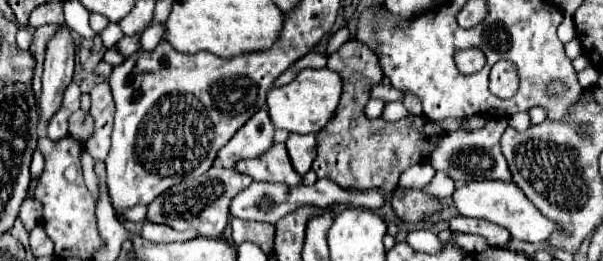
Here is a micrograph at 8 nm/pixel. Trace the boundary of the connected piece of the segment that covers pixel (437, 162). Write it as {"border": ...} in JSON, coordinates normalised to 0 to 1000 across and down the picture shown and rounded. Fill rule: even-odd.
{"border":[[[813,452],[803,490],[773,506],[756,498],[743,506],[733,529],[733,552],[723,552],[720,582],[713,582],[710,621],[720,651],[740,659],[750,690],[760,697],[783,697],[783,690],[849,690],[842,628],[829,582],[829,521],[839,498],[839,452]]]}

